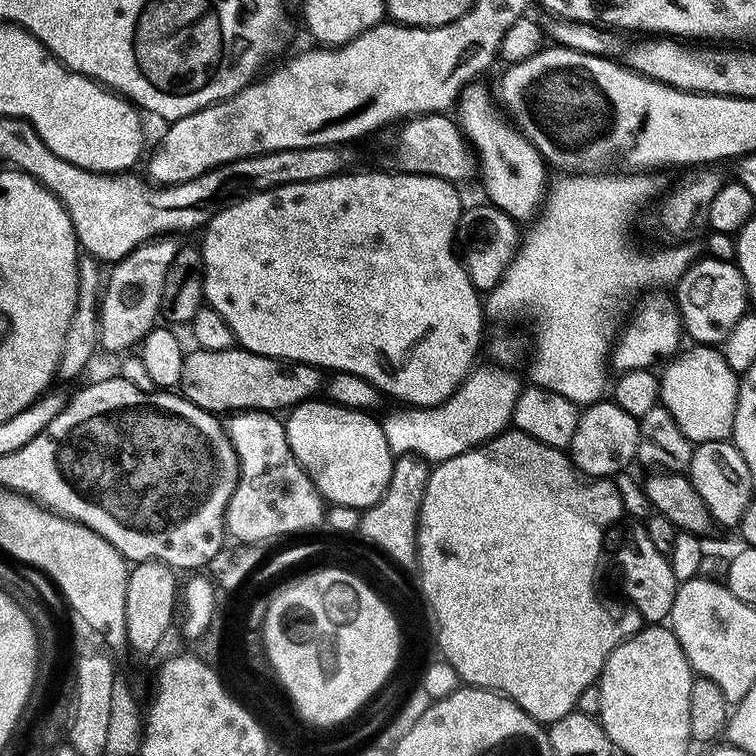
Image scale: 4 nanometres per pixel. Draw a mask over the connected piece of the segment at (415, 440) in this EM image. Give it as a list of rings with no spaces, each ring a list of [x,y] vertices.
[[[508,366],[494,368],[473,367],[450,398],[432,408],[400,406],[397,412],[383,417],[386,442],[396,456],[420,456],[433,465],[454,458],[458,454],[478,448],[496,439],[513,423],[515,403],[522,391],[522,383]]]

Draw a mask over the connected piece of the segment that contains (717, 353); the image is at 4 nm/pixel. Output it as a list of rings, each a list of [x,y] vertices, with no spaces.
[[[707,344],[691,347],[677,352],[663,365],[664,372],[659,373],[659,403],[670,410],[670,416],[693,445],[731,441],[741,377],[730,370],[730,362],[726,362],[719,347]]]

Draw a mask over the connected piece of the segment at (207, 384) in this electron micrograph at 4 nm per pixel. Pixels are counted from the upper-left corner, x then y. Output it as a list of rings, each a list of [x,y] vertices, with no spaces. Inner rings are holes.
[[[239,346],[226,350],[193,347],[184,357],[178,388],[184,391],[183,399],[207,412],[231,414],[255,410],[276,414],[281,411],[279,408],[291,410],[303,400],[313,399],[325,384],[325,373],[313,364],[270,358]]]

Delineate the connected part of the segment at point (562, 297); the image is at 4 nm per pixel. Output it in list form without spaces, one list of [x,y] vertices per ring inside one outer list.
[[[628,170],[623,173],[625,176],[604,176],[608,174],[560,174],[549,183],[546,195],[538,215],[531,221],[532,224],[525,234],[524,240],[519,241],[516,256],[510,262],[510,266],[502,274],[502,278],[493,286],[492,291],[486,296],[486,312],[492,316],[529,316],[532,319],[532,328],[536,331],[536,337],[532,340],[532,365],[528,372],[532,375],[531,383],[548,391],[556,391],[558,394],[569,399],[577,406],[595,404],[597,400],[605,395],[604,379],[610,373],[610,353],[618,339],[618,333],[622,328],[622,320],[619,316],[622,306],[626,300],[635,301],[641,294],[649,290],[664,290],[669,286],[675,286],[682,278],[684,271],[694,263],[691,243],[676,242],[673,248],[656,248],[653,252],[643,252],[638,245],[632,241],[632,223],[640,212],[640,207],[659,190],[660,184],[655,180],[655,175],[644,170]]]

